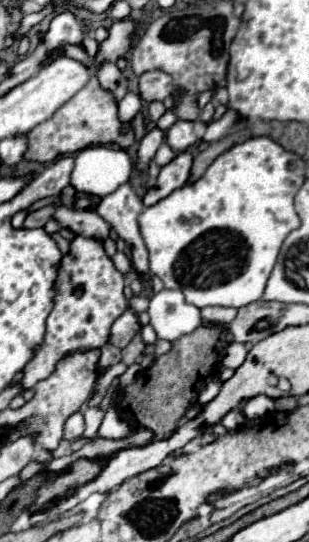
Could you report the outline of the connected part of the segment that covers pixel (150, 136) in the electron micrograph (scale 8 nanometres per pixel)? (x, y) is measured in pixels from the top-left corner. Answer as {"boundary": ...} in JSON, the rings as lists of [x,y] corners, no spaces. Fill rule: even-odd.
{"boundary":[[[153,127],[149,133],[145,133],[145,137],[141,139],[141,145],[139,145],[139,163],[137,163],[137,167],[141,171],[147,171],[147,163],[153,159],[159,145],[163,143],[163,139],[165,139],[165,131],[161,131],[159,127]]]}

